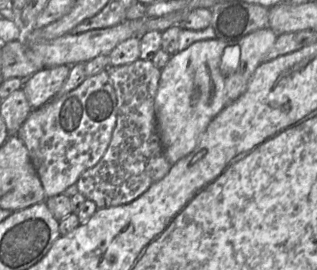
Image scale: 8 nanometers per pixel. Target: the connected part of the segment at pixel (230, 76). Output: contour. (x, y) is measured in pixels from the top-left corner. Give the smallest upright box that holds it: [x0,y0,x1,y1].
[155,28,278,165]

